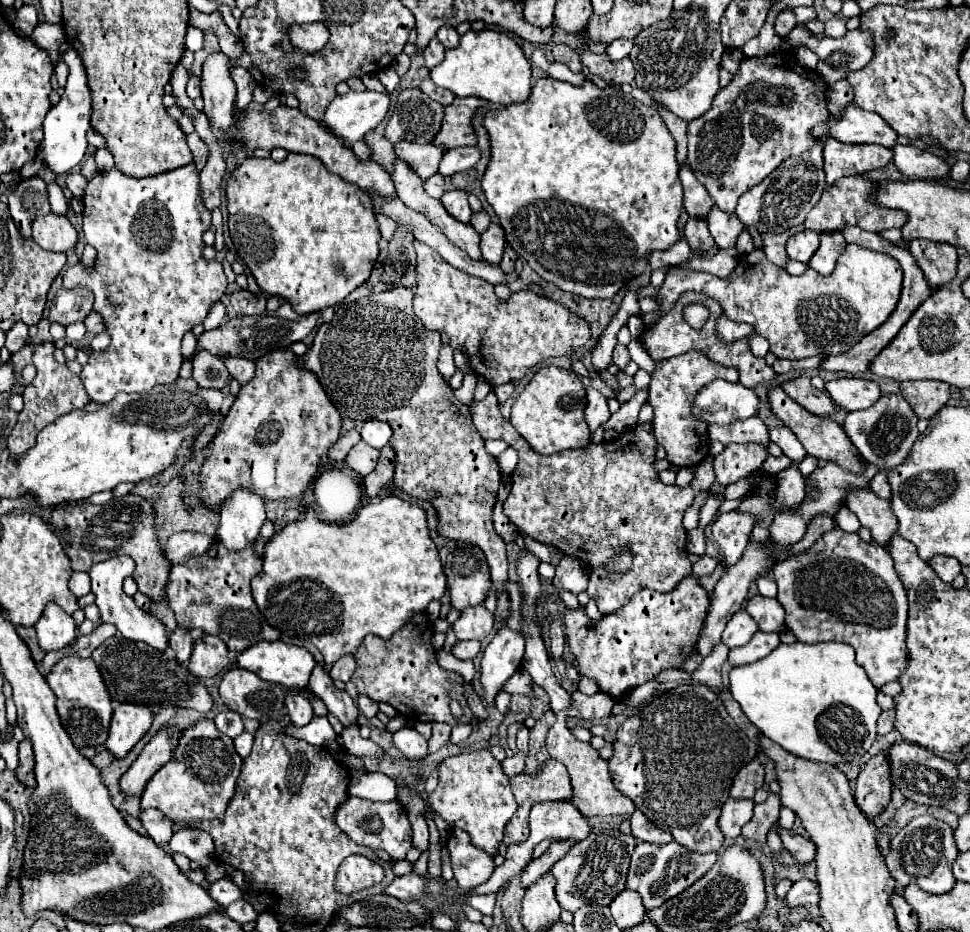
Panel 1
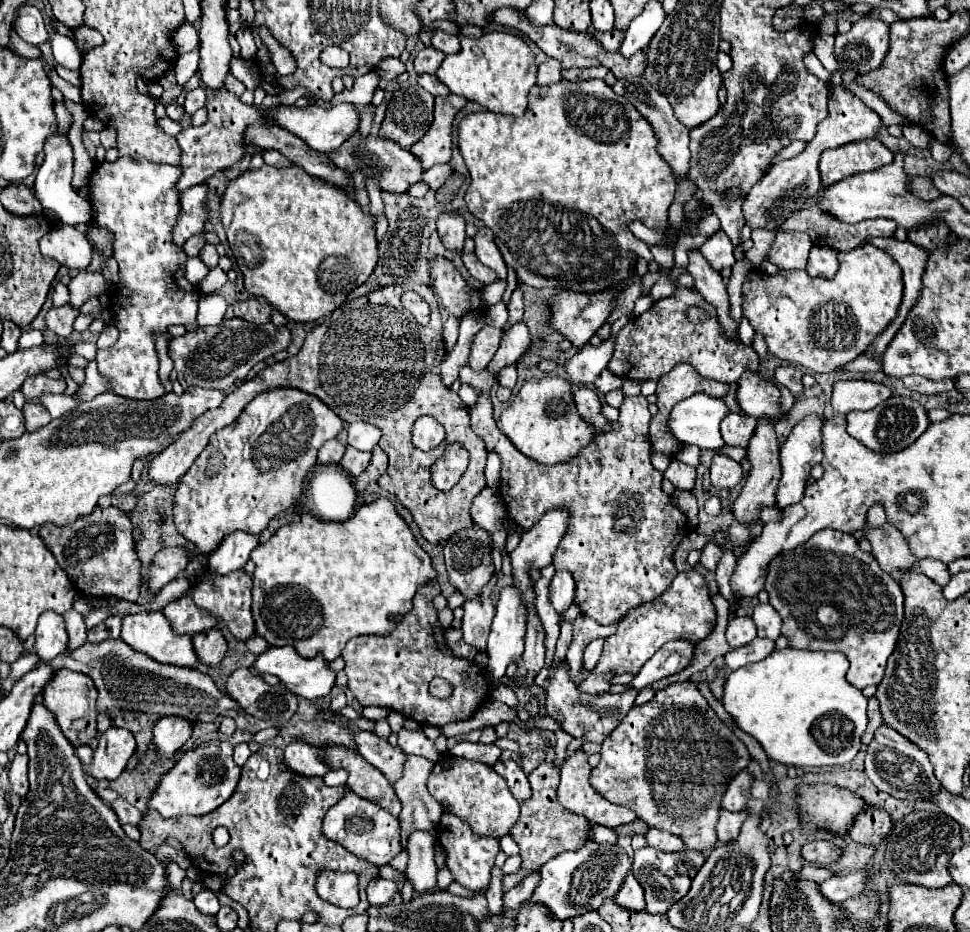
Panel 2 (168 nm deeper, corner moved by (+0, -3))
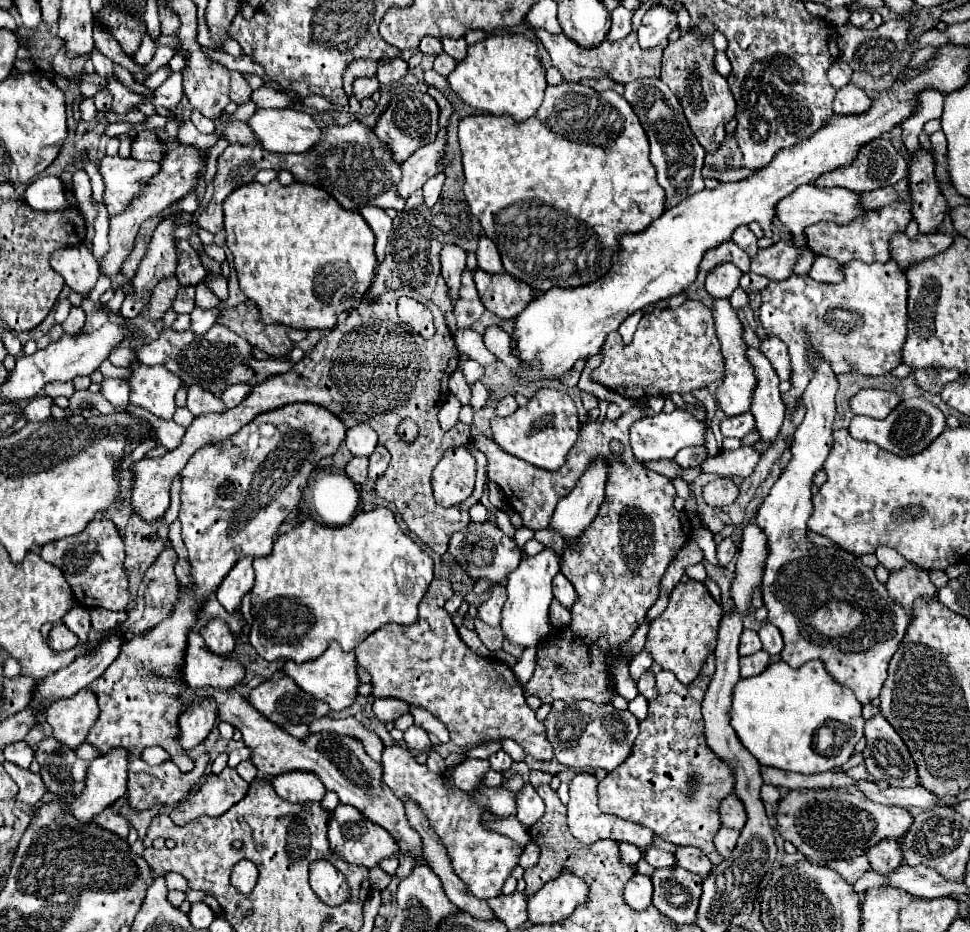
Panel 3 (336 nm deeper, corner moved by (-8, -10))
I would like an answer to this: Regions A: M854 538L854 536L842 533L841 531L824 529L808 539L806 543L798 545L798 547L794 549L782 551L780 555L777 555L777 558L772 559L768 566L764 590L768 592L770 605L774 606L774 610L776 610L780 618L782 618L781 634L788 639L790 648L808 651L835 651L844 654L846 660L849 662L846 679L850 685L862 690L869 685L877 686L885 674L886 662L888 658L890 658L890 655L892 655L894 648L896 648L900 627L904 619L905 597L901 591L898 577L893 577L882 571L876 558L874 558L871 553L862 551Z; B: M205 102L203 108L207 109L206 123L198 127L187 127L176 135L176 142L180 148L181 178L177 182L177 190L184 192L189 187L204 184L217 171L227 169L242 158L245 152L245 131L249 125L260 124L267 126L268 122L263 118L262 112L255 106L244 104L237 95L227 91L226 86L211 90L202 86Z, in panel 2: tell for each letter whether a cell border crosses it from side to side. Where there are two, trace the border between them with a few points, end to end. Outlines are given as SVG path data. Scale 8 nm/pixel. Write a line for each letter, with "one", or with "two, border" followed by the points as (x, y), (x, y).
A: one
B: one

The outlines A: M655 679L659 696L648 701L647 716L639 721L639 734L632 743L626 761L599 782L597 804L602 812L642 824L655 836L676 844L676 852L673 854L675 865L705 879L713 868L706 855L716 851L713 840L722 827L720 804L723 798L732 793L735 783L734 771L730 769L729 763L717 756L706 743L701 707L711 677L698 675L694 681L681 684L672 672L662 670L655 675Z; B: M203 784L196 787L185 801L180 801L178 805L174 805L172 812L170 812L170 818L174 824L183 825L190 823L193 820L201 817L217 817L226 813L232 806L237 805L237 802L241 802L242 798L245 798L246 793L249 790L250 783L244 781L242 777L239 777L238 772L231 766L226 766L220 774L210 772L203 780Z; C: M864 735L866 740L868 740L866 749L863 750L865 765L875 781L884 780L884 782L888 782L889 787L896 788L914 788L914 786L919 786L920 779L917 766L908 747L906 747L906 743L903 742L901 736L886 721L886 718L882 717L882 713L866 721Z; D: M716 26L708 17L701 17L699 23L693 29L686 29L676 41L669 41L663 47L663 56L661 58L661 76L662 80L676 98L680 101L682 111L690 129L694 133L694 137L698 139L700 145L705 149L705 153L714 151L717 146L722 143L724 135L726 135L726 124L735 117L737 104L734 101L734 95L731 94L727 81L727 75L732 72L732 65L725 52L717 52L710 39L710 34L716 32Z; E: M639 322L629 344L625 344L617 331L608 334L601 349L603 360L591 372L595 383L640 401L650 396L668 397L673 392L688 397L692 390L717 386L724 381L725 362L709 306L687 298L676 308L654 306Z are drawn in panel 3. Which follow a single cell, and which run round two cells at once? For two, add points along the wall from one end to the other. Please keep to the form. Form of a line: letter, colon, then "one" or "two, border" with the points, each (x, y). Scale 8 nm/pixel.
A: two, border (677, 845), (693, 845), (706, 854)
B: one
C: one
D: two, border (717, 52), (714, 56), (715, 69), (726, 78)
E: one

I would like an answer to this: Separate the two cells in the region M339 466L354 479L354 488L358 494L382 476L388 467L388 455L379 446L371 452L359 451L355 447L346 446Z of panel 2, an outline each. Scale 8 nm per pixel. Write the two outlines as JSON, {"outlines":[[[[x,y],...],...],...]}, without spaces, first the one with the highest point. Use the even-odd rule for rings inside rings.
{"outlines":[[[[346,446],[344,456],[340,460],[339,466],[355,479],[366,470],[370,463],[371,452],[359,451],[355,447]]],[[[375,446],[371,451],[370,463],[358,477],[354,479],[354,488],[358,494],[366,490],[367,486],[382,476],[388,467],[388,455],[379,446]]]]}

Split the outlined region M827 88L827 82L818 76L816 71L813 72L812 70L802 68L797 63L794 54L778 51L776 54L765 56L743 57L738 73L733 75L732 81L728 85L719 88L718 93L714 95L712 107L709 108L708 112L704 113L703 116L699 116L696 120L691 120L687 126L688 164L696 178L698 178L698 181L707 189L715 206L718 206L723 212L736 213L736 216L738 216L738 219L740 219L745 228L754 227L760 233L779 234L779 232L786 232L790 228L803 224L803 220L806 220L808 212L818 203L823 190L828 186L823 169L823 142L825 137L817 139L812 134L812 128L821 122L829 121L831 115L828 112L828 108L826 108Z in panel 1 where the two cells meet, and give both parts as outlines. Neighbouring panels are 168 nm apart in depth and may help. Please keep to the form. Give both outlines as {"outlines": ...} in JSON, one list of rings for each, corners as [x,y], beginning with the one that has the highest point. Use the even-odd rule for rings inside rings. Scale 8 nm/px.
{"outlines":[[[[781,53],[743,57],[738,73],[732,81],[714,95],[712,107],[703,116],[691,120],[687,126],[688,164],[698,181],[705,186],[715,206],[723,212],[735,213],[737,200],[752,186],[762,182],[784,160],[801,156],[818,142],[812,128],[829,121],[827,106],[827,82],[816,71],[802,68],[794,54]]],[[[820,137],[808,152],[784,160],[762,182],[738,198],[735,213],[745,228],[754,227],[760,233],[779,234],[803,224],[808,212],[818,203],[823,190],[828,186],[823,169],[824,140],[825,137]]]]}

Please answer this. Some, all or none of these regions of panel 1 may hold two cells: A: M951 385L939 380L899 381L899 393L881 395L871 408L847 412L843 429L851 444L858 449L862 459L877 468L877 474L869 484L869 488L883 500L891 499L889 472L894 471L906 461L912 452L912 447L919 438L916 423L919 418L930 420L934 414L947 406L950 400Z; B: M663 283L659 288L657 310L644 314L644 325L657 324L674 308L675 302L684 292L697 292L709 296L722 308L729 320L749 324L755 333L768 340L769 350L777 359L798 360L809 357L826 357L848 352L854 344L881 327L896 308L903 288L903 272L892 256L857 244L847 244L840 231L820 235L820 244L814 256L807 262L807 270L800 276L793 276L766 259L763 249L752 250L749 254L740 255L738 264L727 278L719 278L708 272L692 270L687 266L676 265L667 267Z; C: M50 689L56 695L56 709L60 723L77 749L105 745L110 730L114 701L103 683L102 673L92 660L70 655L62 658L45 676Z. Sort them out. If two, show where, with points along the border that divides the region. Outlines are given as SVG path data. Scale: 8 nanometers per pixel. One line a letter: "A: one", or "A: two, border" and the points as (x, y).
A: two, border (899, 392), (909, 405), (918, 418)
B: two, border (847, 244), (827, 275), (807, 267)
C: one

